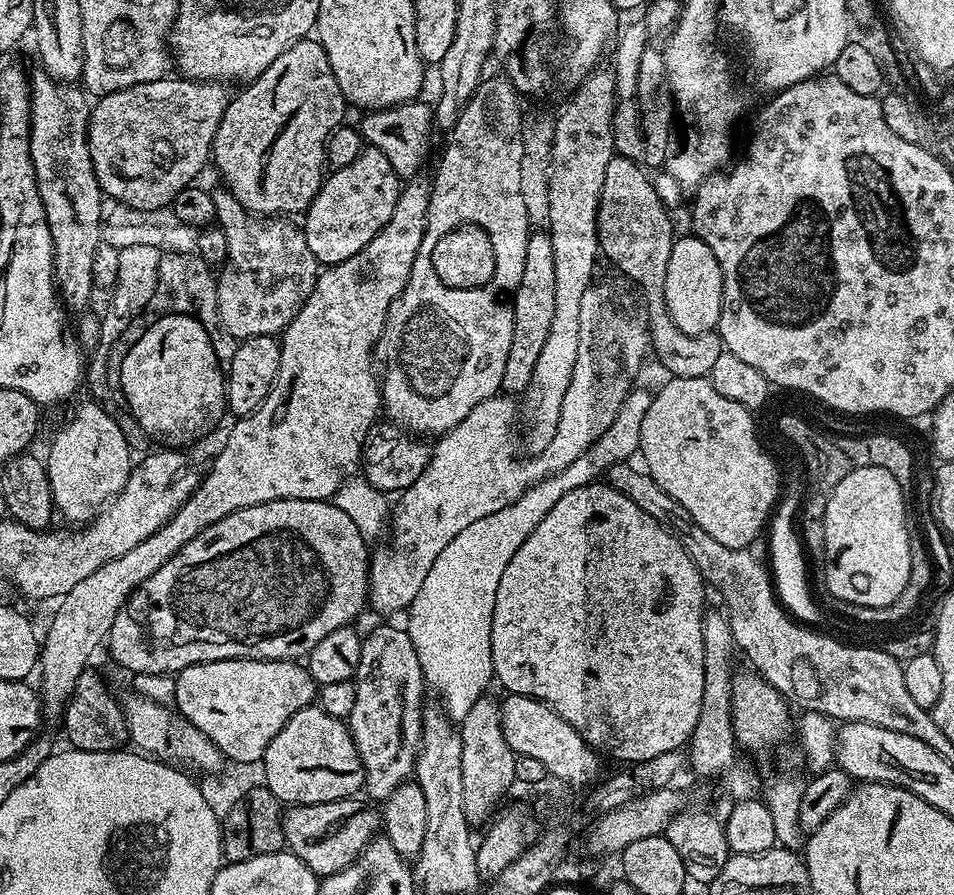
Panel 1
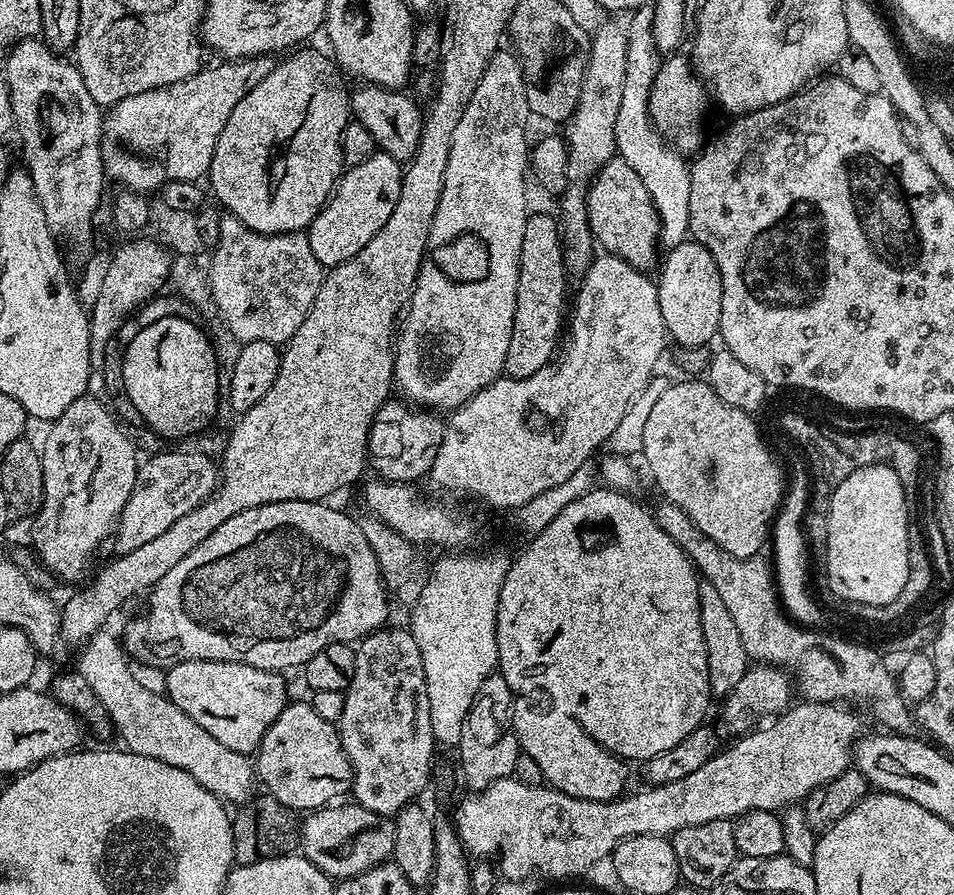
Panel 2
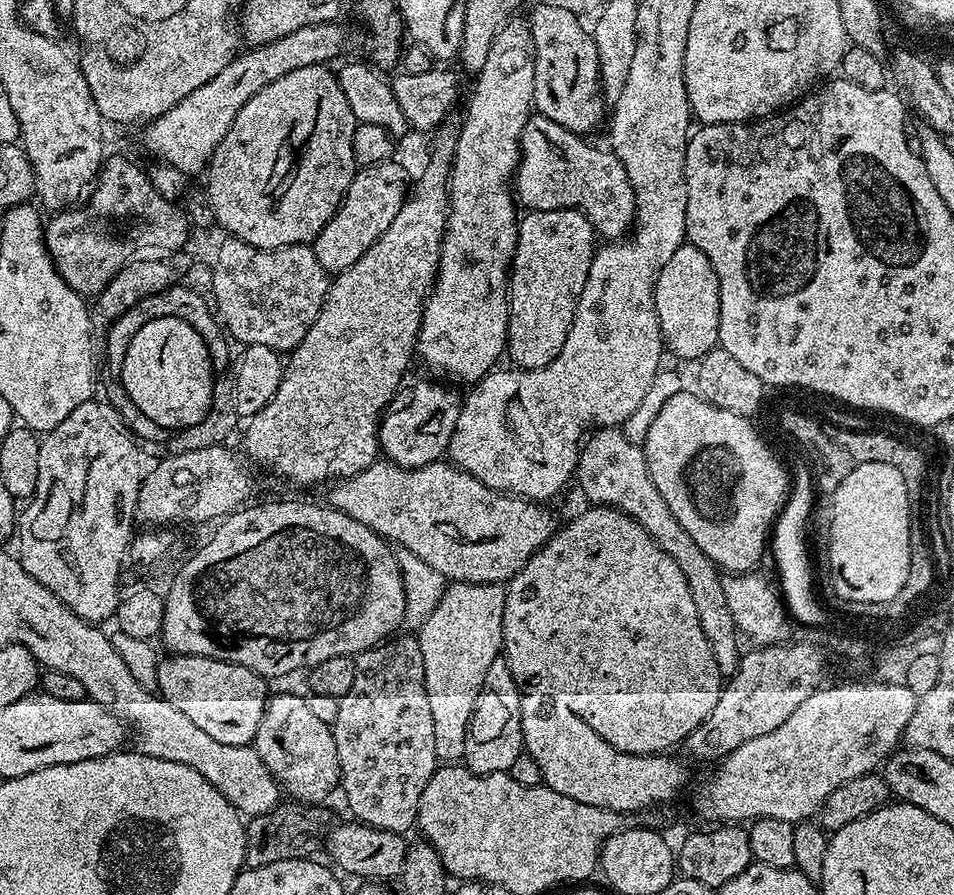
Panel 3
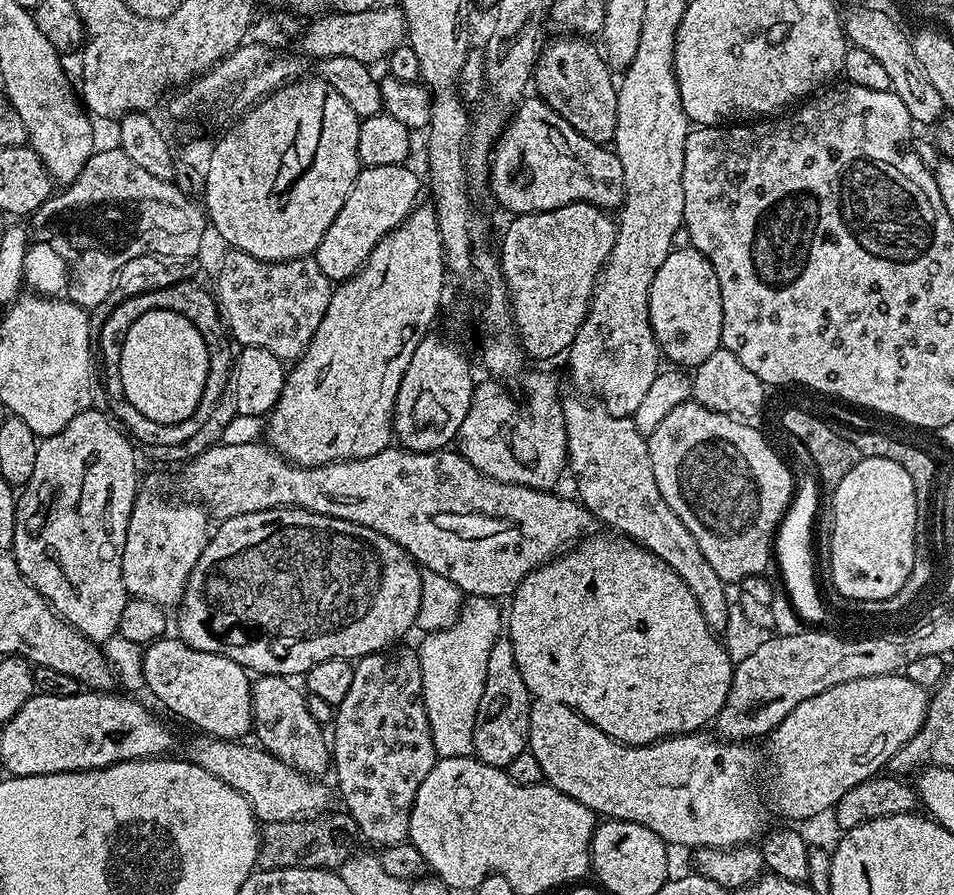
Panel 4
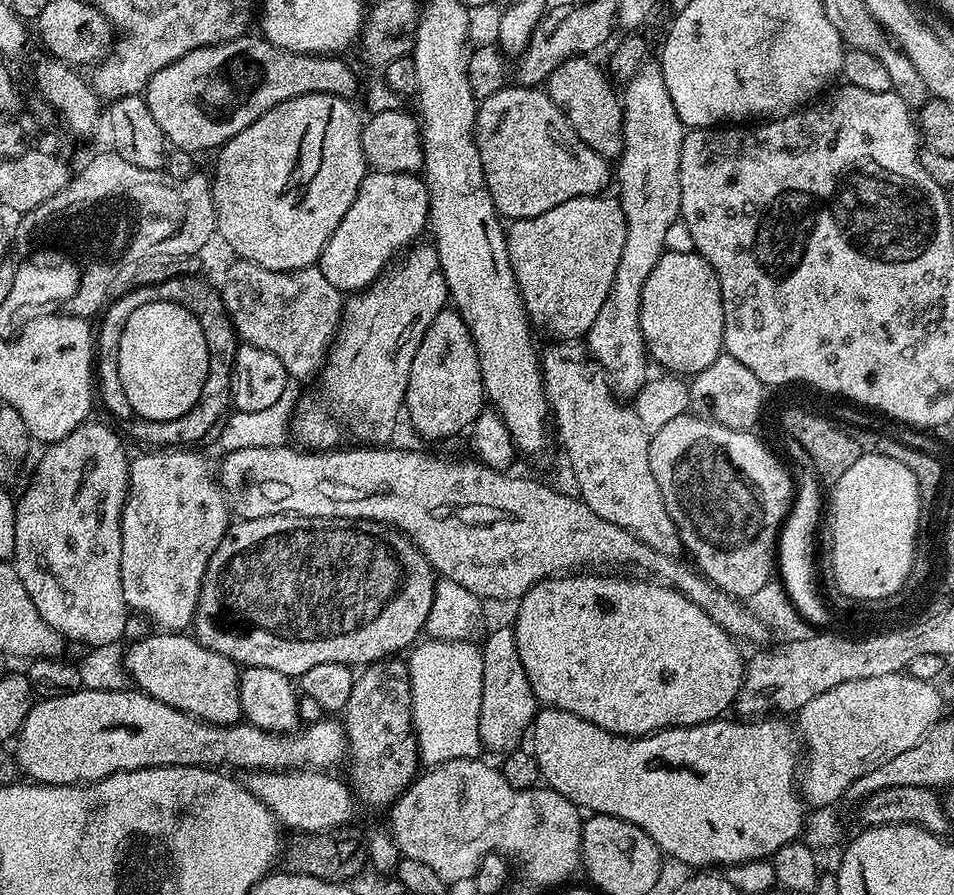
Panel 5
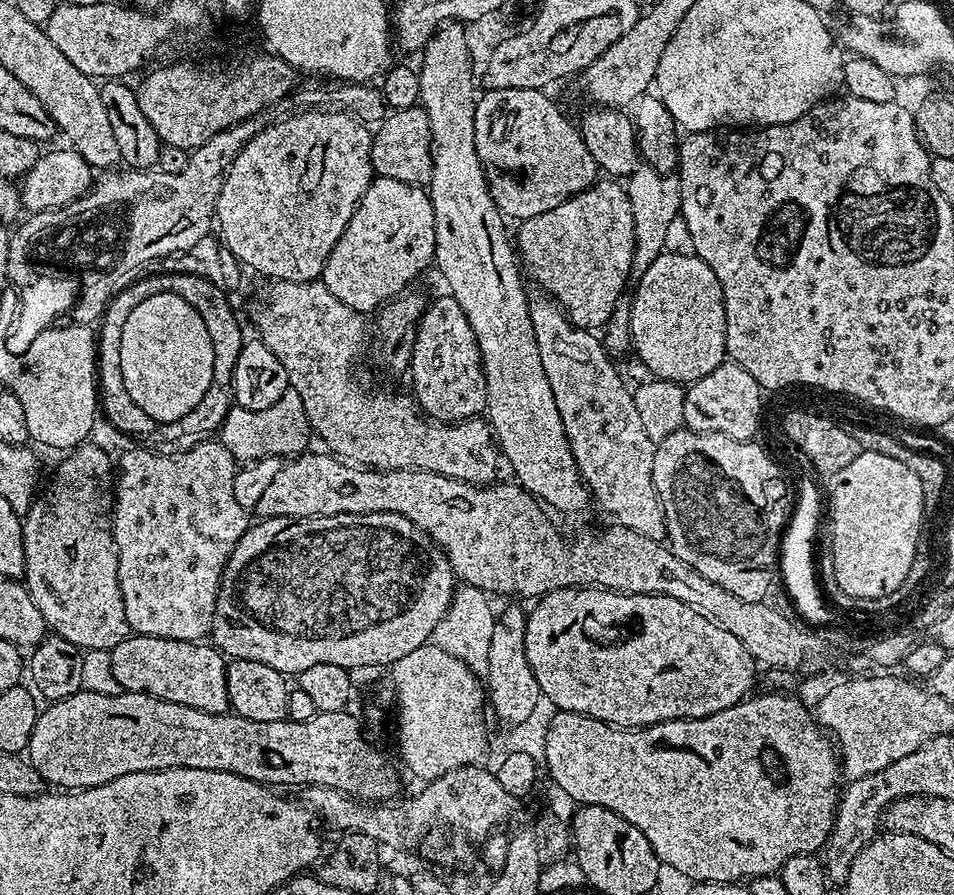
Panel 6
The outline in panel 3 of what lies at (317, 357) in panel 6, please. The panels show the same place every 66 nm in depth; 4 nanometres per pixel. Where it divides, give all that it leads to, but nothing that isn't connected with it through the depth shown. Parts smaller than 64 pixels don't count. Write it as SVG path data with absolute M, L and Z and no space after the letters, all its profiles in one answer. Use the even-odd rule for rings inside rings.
M224 238L216 252L216 262L211 267L213 280L210 296L227 335L237 339L241 346L270 346L281 354L291 353L302 338L306 338L306 330L310 330L314 318L320 313L330 283L330 274L322 262L318 262L311 243L259 248L235 238Z

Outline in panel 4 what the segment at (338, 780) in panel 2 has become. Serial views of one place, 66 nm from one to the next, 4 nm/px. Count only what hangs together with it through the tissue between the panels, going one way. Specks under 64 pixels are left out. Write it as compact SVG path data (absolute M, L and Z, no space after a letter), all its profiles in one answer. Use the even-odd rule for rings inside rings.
M257 675L252 680L252 728L254 729L255 743L263 748L274 758L286 762L294 770L298 770L304 776L313 778L323 777L323 772L330 768L330 744L324 740L325 729L318 722L314 722L310 710L306 710L306 696L299 687L295 688L291 679L282 676Z

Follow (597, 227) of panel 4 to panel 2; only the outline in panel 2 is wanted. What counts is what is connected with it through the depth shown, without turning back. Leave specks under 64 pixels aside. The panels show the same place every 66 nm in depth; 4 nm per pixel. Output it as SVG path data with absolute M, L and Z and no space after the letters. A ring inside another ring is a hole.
M533 211L526 222L526 234L522 234L520 277L514 306L514 330L510 334L510 350L506 350L504 372L525 380L538 370L553 363L557 353L556 339L566 328L566 304L570 273L564 267L564 245L560 225L555 215Z

